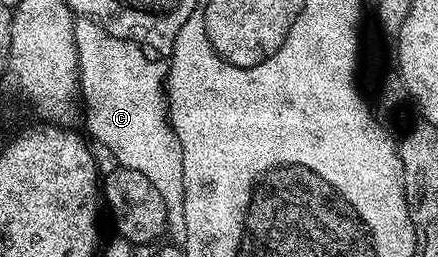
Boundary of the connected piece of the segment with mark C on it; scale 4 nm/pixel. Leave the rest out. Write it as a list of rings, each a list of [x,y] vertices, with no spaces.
[[[77,18],[73,21],[75,50],[77,51],[77,76],[81,80],[80,103],[83,105],[83,128],[94,136],[103,147],[109,148],[116,163],[132,170],[139,170],[159,190],[166,203],[167,232],[174,241],[185,238],[185,215],[183,214],[183,150],[179,138],[169,123],[167,107],[167,68],[160,59],[154,58],[142,45],[111,35],[93,20]]]

